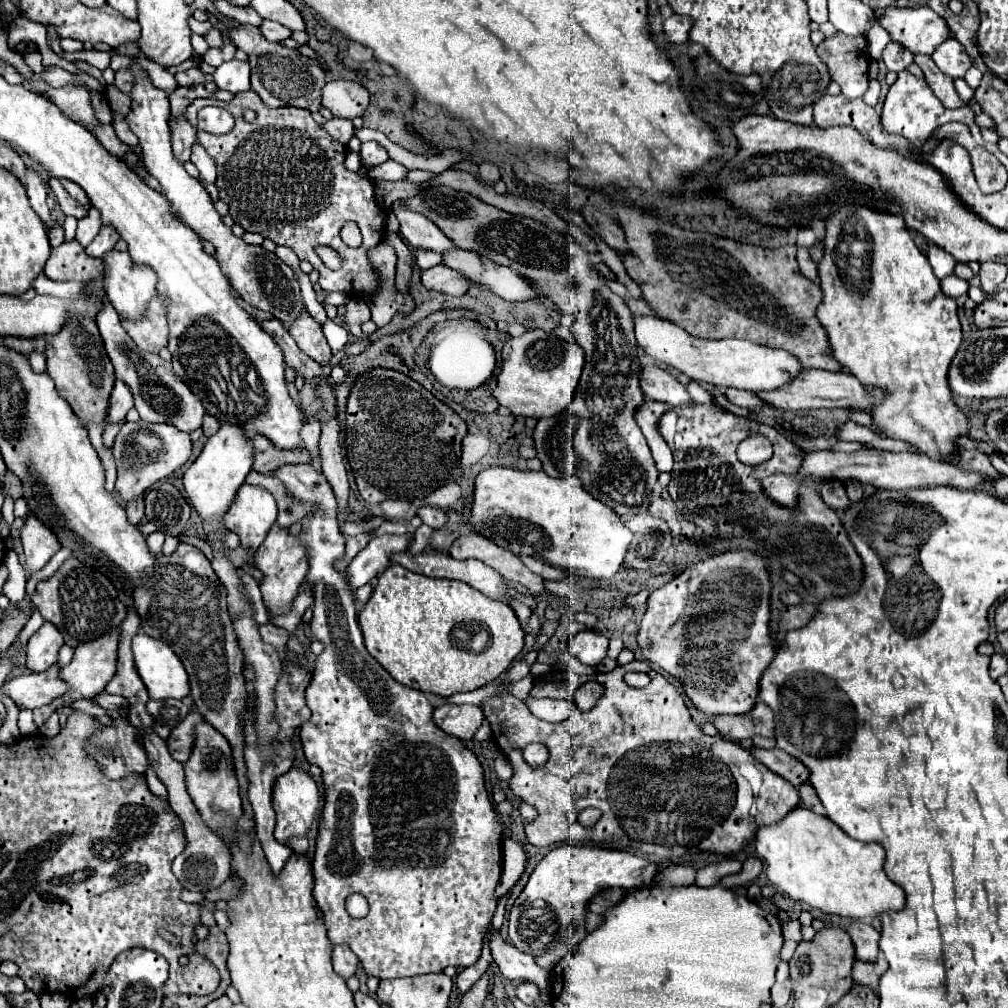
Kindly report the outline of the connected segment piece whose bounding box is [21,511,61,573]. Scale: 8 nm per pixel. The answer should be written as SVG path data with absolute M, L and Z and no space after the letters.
M31 511L27 513L27 521L21 529L21 543L31 573L39 571L61 549L61 543L55 537L55 533L47 529L45 523L35 519Z

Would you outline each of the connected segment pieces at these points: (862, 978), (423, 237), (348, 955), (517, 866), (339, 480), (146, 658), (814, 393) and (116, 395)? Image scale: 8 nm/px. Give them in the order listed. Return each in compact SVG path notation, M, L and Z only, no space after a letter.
M879 957L873 963L863 963L863 961L855 961L853 963L853 979L859 985L867 985L867 987L875 987L879 985L881 973L887 969L887 963L883 957Z
M395 201L393 205L393 213L401 223L401 235L405 237L405 241L413 247L413 249L431 249L437 253L447 251L453 243L451 239L447 239L443 235L443 231L429 221L425 215L411 211L403 201Z
M335 945L333 947L333 967L343 979L347 979L347 977L355 975L355 971L359 967L359 959L347 945Z
M507 837L503 841L503 873L495 887L495 899L501 899L509 893L509 889L521 879L527 865L525 845Z
M337 417L327 419L321 423L321 439L319 439L319 455L321 455L321 471L331 483L339 509L347 507L347 495L349 495L348 470L342 457L339 443L341 425Z
M139 633L133 639L133 657L151 699L183 699L189 695L185 667L167 643L159 643L159 639Z
M803 369L791 383L787 383L785 387L779 387L775 391L759 391L757 393L765 403L771 403L773 407L785 409L785 411L797 411L797 409L819 409L819 407L857 407L863 411L869 411L879 399L883 399L881 391L875 391L873 395L867 395L867 391L863 391L863 385L849 373L839 371L839 373L831 373L831 371L823 371L823 369Z
M117 381L113 387L113 393L109 397L109 409L107 409L105 421L107 423L121 423L131 407L133 407L131 391L127 391L127 385Z

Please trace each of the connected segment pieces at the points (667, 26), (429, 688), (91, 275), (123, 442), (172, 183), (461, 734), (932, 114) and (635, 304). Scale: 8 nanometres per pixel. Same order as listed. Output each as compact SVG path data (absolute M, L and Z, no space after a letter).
M671 15L669 19L663 21L663 31L667 35L667 41L673 45L685 43L689 37L689 29L691 29L691 19L681 15Z
M389 565L379 577L373 595L357 615L367 651L391 673L391 677L411 689L449 697L475 691L495 681L523 649L523 629L513 609L497 599L489 599L463 581L423 577L403 565Z
M73 239L51 249L45 275L53 281L95 281L103 279L103 261L89 257Z
M147 421L125 423L119 435L115 437L113 457L117 463L115 491L119 493L121 501L129 503L129 501L141 499L153 483L171 475L175 469L179 469L183 463L189 461L191 439L189 439L189 433L179 431L171 423L147 423Z
M123 43L115 47L119 55L125 55L133 59L129 63L131 73L135 75L135 83L131 89L131 111L127 115L127 123L131 131L139 137L139 145L143 149L143 163L149 169L149 173L159 179L163 185L163 195L171 201L173 209L177 209L179 217L203 239L209 241L215 247L215 259L219 259L221 271L227 275L229 283L239 291L239 295L255 309L271 313L275 319L279 319L283 325L291 325L299 319L299 315L305 311L303 309L303 297L299 283L295 279L295 273L291 267L287 267L275 253L265 251L261 245L247 245L241 237L235 237L229 227L223 225L219 213L213 209L209 193L199 185L197 179L189 177L183 165L173 157L171 149L171 137L169 137L169 99L163 89L157 89L151 83L151 77L145 69L139 67L137 57L139 57L139 47L137 43Z
M443 703L441 707L437 707L433 711L433 721L445 733L467 741L481 727L481 723L483 723L483 711L477 705L457 705L457 707L459 707L459 713L453 715L451 713L453 705L451 703Z
M909 71L899 73L899 79L891 85L891 89L889 89L887 97L885 97L881 119L883 119L883 127L889 133L903 135L911 143L915 143L917 149L925 143L925 139L929 137L929 133L933 133L933 129L939 127L939 125L943 125L943 123L961 121L965 125L975 125L973 111L969 107L963 107L963 109L947 109L947 107L943 107L941 101L931 91L931 87L923 79L913 77Z
M625 299L625 303L629 305L629 309L633 311L633 315L655 315L655 311L651 311L651 307L645 301L639 299Z

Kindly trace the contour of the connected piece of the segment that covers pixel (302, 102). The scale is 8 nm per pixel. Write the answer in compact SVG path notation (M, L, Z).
M223 23L219 25L221 31L229 31L235 47L243 49L249 55L251 63L251 89L261 97L261 101L271 107L301 107L309 109L311 113L321 109L321 89L327 83L325 71L311 61L309 57L303 57L297 49L289 49L281 43L267 41L261 31L253 25L243 25L239 29L227 29Z

